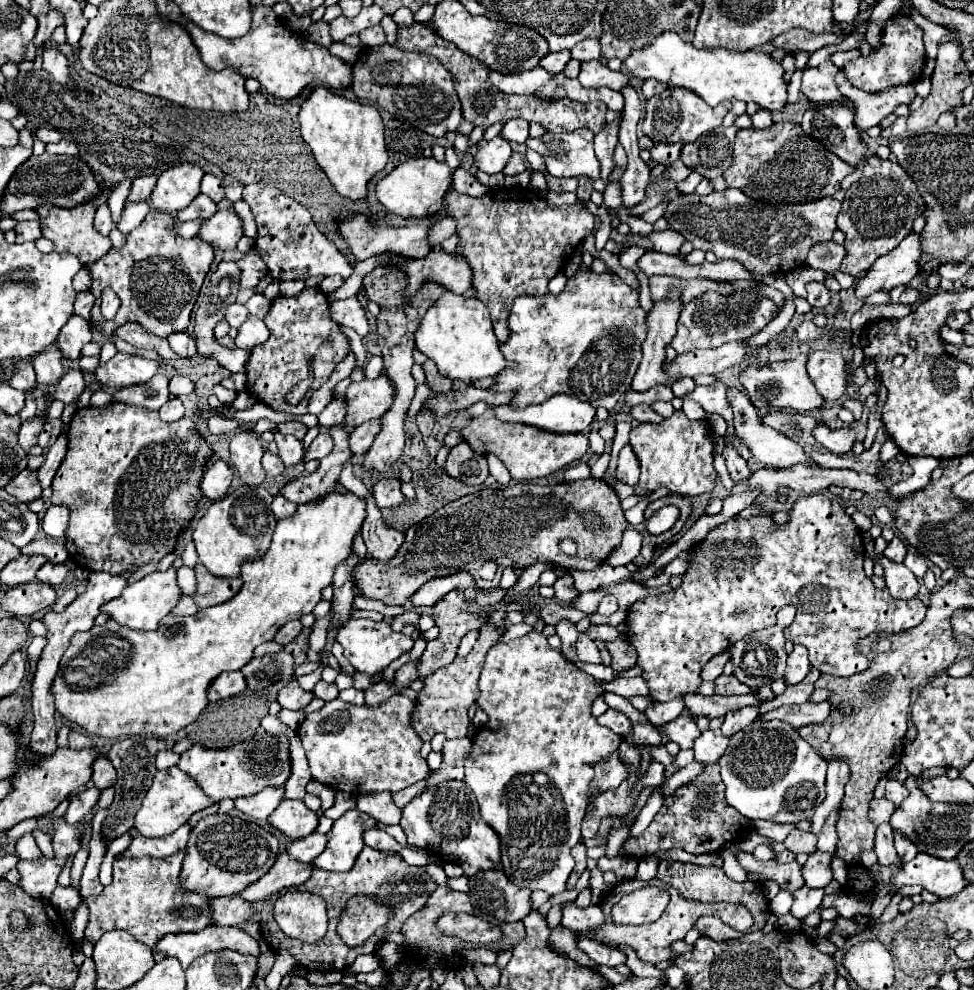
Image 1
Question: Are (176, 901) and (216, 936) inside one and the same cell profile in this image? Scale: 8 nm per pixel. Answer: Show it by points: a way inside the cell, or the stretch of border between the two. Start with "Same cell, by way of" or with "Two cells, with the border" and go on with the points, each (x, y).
Two cells, with the border (155, 947), (156, 944), (165, 935), (179, 933), (189, 934), (199, 932), (203, 929), (206, 929), (207, 927), (216, 924)

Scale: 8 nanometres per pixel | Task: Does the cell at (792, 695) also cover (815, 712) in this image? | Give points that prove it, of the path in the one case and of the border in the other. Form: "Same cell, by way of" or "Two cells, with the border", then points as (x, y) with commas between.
Two cells, with the border (758, 716), (764, 716), (779, 707), (783, 707), (783, 705), (803, 705), (803, 703), (810, 701)

